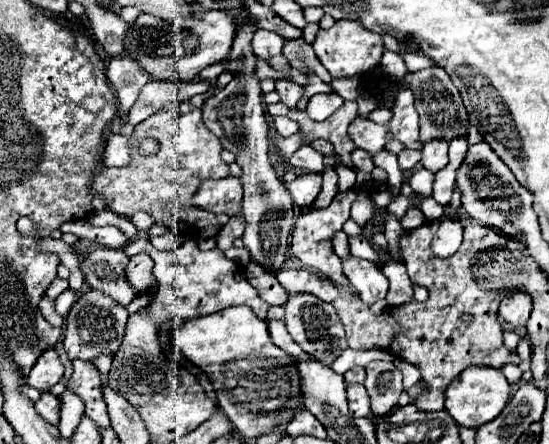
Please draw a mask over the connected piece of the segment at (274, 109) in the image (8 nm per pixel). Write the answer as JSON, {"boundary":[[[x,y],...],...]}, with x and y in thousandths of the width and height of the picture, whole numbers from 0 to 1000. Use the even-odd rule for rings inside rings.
{"boundary":[[[632,225],[607,261],[599,261],[592,275],[570,275],[563,270],[563,261],[556,252],[545,252],[541,243],[526,248],[519,234],[505,230],[501,234],[490,234],[486,239],[488,257],[497,266],[499,259],[515,257],[515,261],[526,261],[530,270],[545,275],[548,284],[548,297],[556,302],[556,324],[570,320],[574,311],[592,311],[599,320],[607,320],[610,329],[610,342],[621,351],[625,369],[632,374],[643,374],[639,369],[639,356],[636,356],[636,342],[647,338],[647,324],[639,324],[636,306],[632,306],[632,284],[636,275],[647,266],[647,243],[650,243],[650,230],[647,225]]]}

